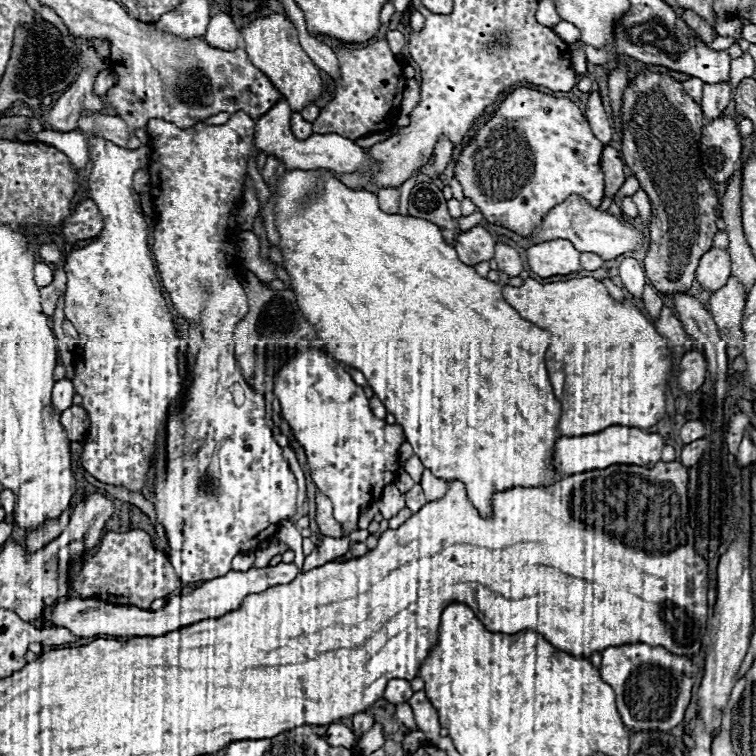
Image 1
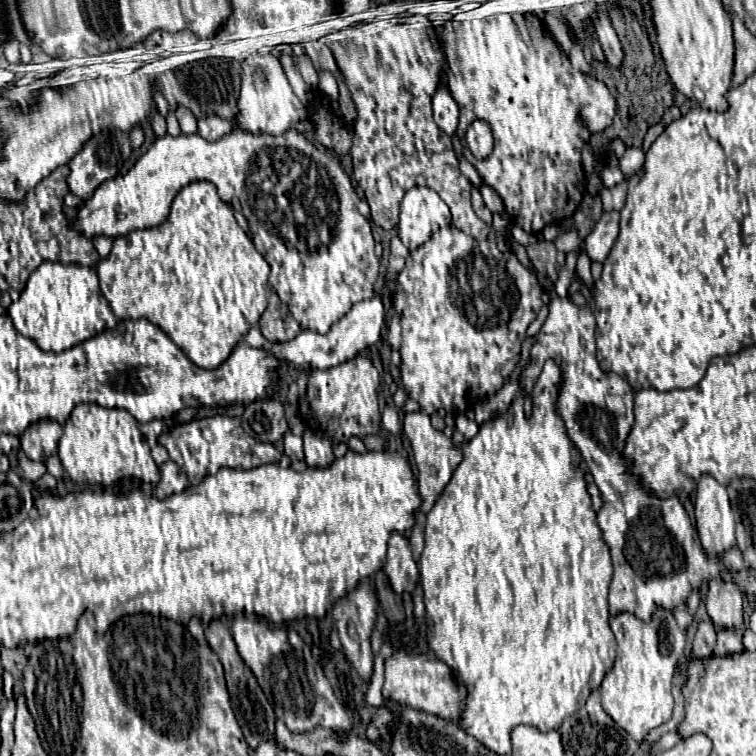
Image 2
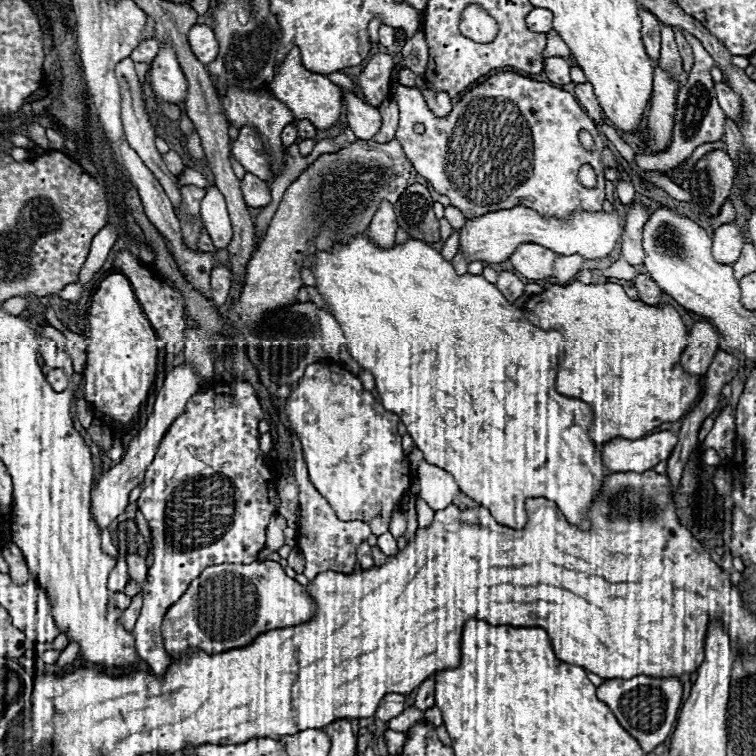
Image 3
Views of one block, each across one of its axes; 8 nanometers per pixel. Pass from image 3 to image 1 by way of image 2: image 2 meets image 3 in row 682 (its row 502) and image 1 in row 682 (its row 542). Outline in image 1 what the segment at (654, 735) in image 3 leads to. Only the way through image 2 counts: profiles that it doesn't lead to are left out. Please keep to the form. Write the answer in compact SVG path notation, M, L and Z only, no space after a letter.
M624 644L624 646L608 646L602 652L602 664L600 664L600 676L606 684L610 684L616 692L616 704L618 712L622 716L622 722L630 730L662 730L668 732L676 724L682 722L684 710L690 704L692 686L698 682L700 668L692 664L688 656L676 656L664 650L662 646L648 646L648 644Z

